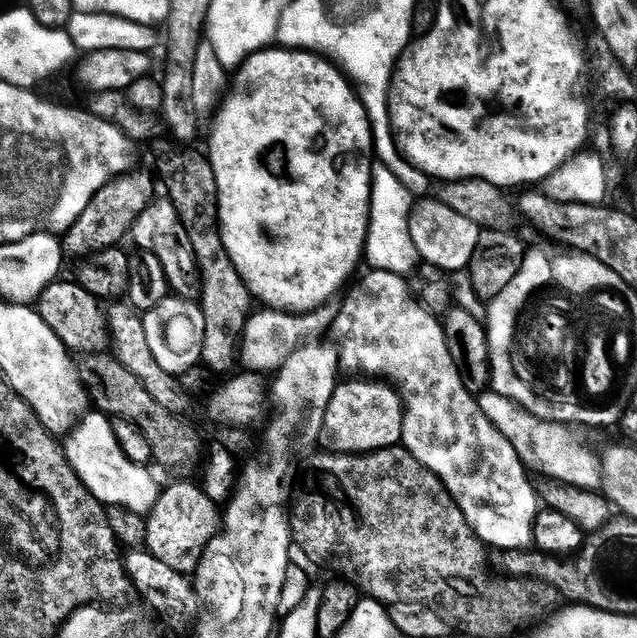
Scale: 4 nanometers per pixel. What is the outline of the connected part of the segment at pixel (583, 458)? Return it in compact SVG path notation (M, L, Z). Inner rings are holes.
M493 389L479 392L478 402L480 409L489 419L494 429L502 433L506 441L518 453L518 457L529 472L541 471L544 477L558 483L585 489L594 489L599 486L599 464L597 456L592 455L586 448L580 447L568 433L569 428L556 421L547 423L536 415L531 415L528 407L520 407L515 398L500 396Z

